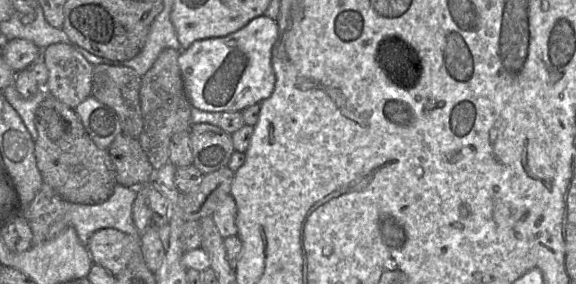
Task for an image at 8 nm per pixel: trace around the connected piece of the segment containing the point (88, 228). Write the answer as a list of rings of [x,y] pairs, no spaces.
[[[117,183],[112,195],[100,204],[68,202],[68,211],[64,213],[66,226],[73,226],[79,240],[86,246],[92,234],[104,228],[114,228],[140,238],[132,217],[136,197],[136,187]]]

